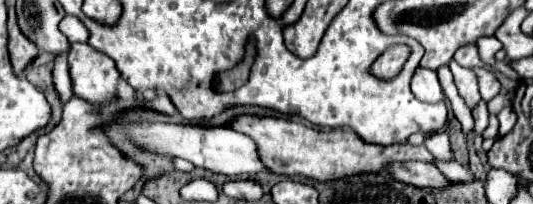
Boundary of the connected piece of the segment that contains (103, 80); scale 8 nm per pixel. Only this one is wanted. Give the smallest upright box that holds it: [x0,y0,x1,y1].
[69,43,119,107]

